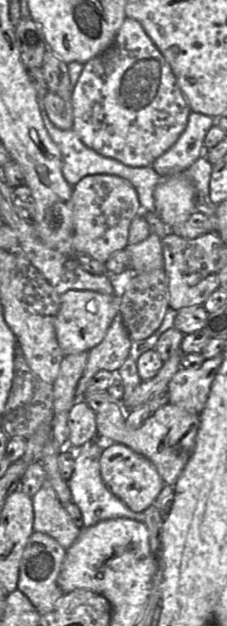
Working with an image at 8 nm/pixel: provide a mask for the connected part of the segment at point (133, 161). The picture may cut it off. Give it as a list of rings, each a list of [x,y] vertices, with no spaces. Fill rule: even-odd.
[[[126,17],[111,45],[87,61],[72,89],[73,130],[81,141],[102,156],[131,167],[147,167],[178,140],[186,128],[191,109],[172,69],[142,24]]]

